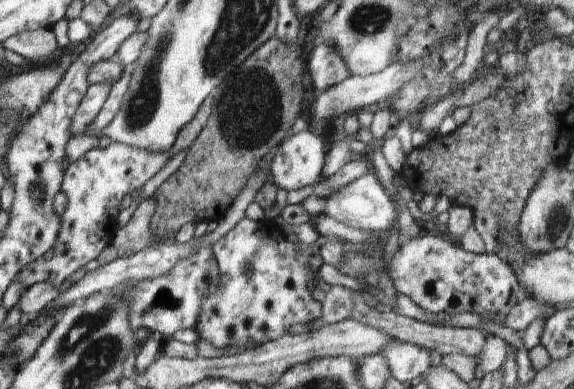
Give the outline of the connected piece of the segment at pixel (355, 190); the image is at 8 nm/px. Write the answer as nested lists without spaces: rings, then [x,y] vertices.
[[[367,172],[360,178],[353,180],[338,191],[331,192],[323,198],[314,197],[313,194],[305,197],[300,205],[312,216],[329,216],[337,222],[343,222],[350,227],[363,229],[377,234],[381,238],[389,235],[391,218],[396,216],[396,205],[373,172]]]

